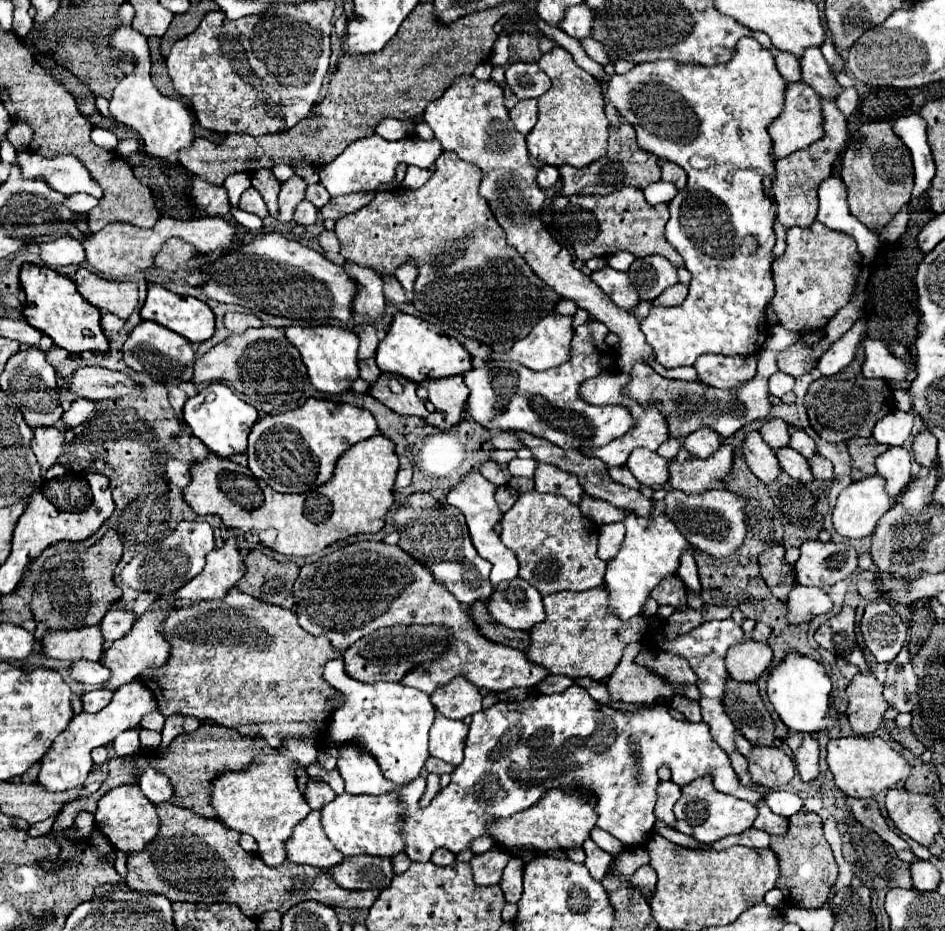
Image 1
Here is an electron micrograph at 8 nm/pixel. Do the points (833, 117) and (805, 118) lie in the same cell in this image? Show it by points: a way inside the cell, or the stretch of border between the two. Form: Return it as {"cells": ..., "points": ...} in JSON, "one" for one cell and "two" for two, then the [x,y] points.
{"cells":"two","points":[[775,160],[787,157],[794,151],[805,149],[823,137],[821,98]]}

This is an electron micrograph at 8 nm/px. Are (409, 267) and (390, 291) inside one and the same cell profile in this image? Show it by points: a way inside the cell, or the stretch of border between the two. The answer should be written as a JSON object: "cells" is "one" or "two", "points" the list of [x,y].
{"cells":"two","points":[[394,274],[396,276],[396,279],[398,279],[398,281],[402,284],[402,287],[407,291],[408,294],[411,295]]}

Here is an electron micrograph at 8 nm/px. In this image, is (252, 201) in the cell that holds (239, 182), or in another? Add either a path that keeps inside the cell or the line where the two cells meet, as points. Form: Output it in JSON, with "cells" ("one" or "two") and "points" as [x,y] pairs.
{"cells":"two","points":[[238,207],[238,205],[240,204],[240,197],[242,197],[242,193],[244,193],[246,189],[249,189],[252,186]]}

